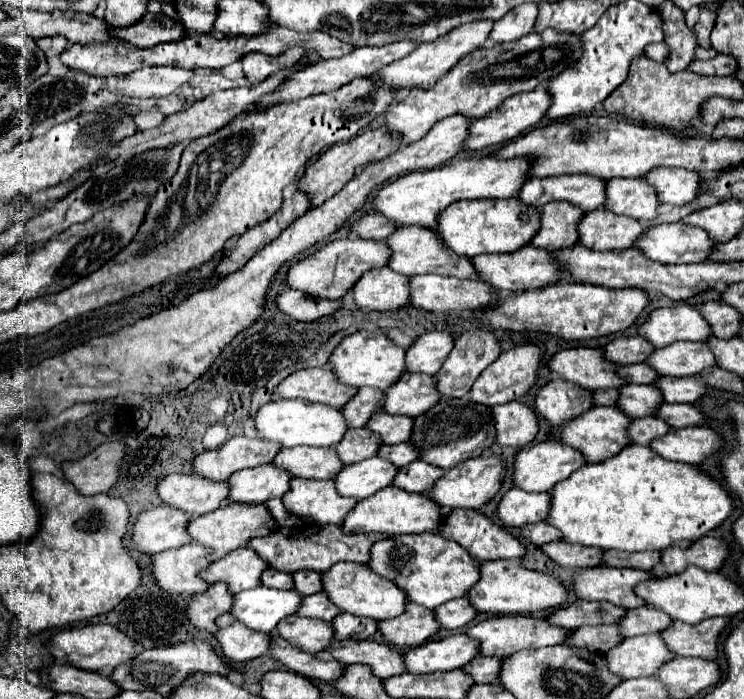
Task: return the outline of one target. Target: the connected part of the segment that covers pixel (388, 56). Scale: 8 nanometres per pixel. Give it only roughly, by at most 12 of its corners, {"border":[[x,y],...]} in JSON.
{"border":[[415,40],[355,48],[293,76],[253,108],[337,90],[401,60]]}

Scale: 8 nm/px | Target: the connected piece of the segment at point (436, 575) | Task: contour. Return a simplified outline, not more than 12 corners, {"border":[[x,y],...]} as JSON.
{"border":[[437,532],[371,546],[369,570],[437,608],[479,580],[479,560]]}

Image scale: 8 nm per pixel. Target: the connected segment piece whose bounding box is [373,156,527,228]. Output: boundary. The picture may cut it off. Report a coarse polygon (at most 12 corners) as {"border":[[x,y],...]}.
{"border":[[527,158],[453,160],[381,186],[373,210],[435,228],[457,200],[517,196]]}

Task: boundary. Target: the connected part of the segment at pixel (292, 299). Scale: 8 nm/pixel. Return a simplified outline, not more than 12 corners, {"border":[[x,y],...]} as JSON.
{"border":[[285,290],[275,306],[293,320],[317,320],[333,314],[339,300],[307,300]]}

